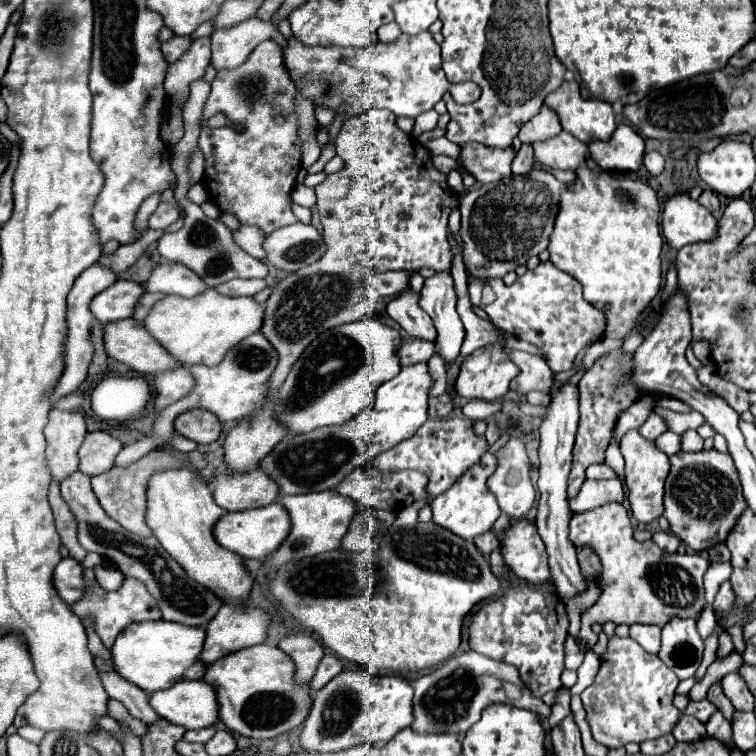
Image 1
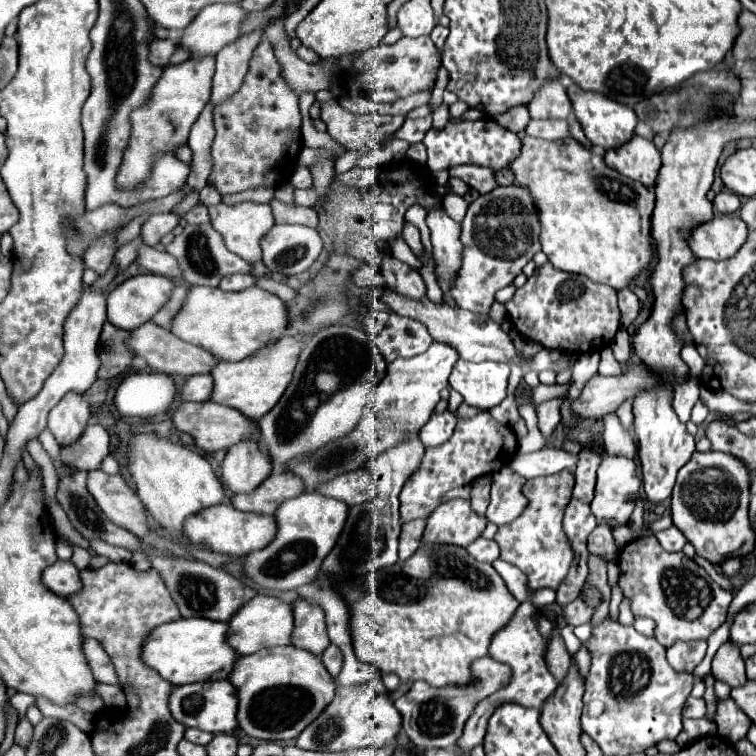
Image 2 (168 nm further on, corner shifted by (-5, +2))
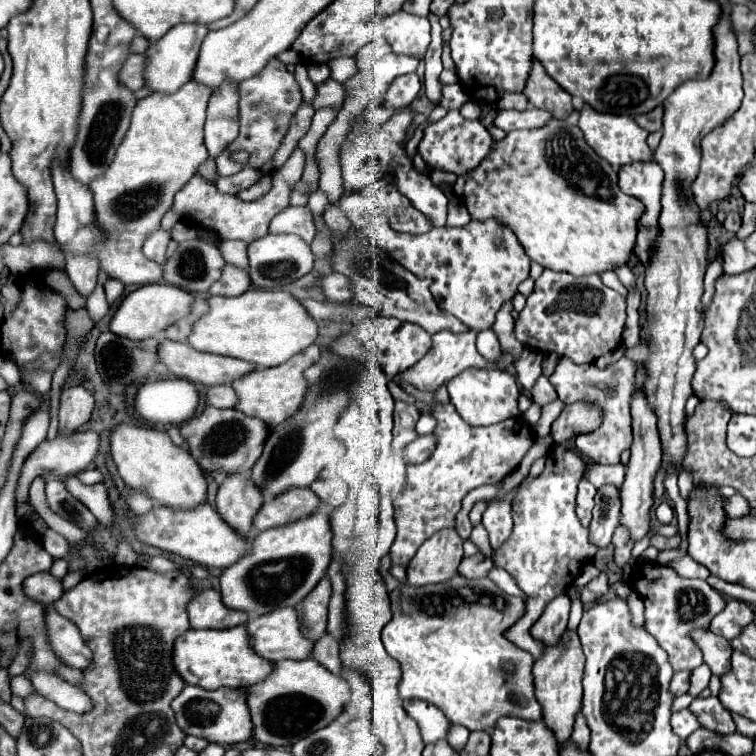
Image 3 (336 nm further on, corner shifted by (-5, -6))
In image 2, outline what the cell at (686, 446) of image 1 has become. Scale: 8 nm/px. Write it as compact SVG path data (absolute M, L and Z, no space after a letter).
M698 400L696 406L692 408L692 422L694 422L696 426L700 426L706 418L708 418L708 408L706 408L706 404L704 404L702 400Z

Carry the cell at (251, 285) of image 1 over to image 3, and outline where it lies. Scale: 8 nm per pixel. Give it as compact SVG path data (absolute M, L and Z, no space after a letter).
M226 266L224 274L218 282L212 284L210 294L218 294L218 296L240 296L250 288L250 278L244 270L236 268L236 266Z

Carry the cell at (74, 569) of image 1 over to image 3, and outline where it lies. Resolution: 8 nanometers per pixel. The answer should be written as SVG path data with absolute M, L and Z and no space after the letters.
M38 572L24 580L24 592L30 598L50 606L64 594L64 588L60 578L54 578L50 572Z

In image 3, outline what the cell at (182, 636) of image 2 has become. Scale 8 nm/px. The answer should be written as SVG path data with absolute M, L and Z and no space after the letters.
M236 626L232 630L186 630L174 642L172 664L186 684L200 686L204 690L218 690L222 686L246 688L252 686L252 682L266 678L268 670L272 670L272 662L264 662L258 654L252 654L244 626Z

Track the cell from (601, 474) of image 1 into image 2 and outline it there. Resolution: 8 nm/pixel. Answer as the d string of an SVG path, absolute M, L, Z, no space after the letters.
M608 414L608 416L604 416L604 422L606 422L606 432L604 432L606 450L610 454L622 454L622 456L628 456L628 458L636 458L636 452L638 452L636 440L620 424L618 416L616 414Z

